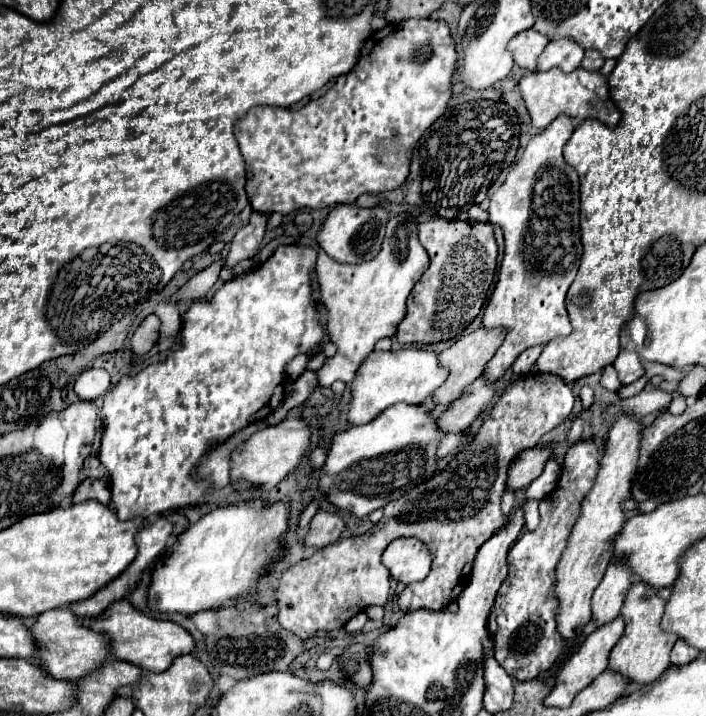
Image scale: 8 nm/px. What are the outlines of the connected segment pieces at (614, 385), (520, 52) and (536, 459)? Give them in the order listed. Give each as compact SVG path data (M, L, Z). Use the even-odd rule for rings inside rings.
M611 365L603 369L603 377L601 377L601 385L603 385L605 389L609 389L609 391L619 391L621 383L619 383L619 379L617 379L617 373L615 373L615 369L613 369Z
M535 29L521 31L513 41L509 41L509 51L515 57L515 63L527 71L537 71L537 59L545 45L549 43L547 35L541 35Z
M553 445L545 447L533 447L529 451L521 451L509 467L509 479L507 487L511 491L527 487L533 479L537 479L545 467L545 463L553 457Z

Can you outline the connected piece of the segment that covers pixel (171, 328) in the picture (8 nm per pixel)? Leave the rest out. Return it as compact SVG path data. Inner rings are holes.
M161 303L161 305L157 305L155 307L155 313L159 315L159 319L161 319L161 337L169 337L169 335L177 335L177 331L179 331L179 319L181 319L181 315L179 315L179 307L177 307L177 303Z

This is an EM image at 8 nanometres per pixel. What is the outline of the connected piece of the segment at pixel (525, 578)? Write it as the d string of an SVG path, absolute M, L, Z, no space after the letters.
M585 439L567 453L557 487L549 497L539 501L539 527L533 533L523 533L509 549L509 575L497 593L487 629L495 641L497 663L517 681L531 681L539 673L549 671L563 653L565 641L557 631L555 621L559 611L559 599L555 597L555 567L563 549L567 547L571 529L581 511L581 503L595 483L605 451L605 443Z

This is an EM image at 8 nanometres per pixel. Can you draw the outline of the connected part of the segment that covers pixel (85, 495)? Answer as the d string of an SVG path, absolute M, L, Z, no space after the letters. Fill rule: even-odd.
M85 479L85 481L77 487L77 491L75 491L75 495L73 495L73 503L77 505L77 503L89 501L89 499L97 499L97 501L101 501L103 505L109 503L111 491L109 491L109 485L107 485L105 479Z

